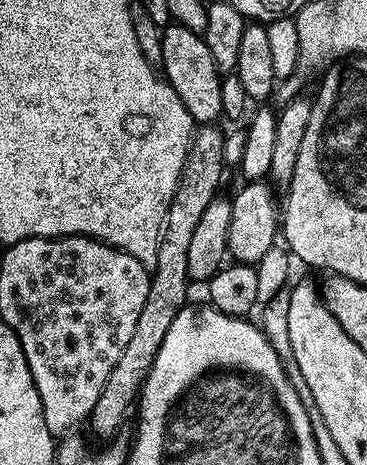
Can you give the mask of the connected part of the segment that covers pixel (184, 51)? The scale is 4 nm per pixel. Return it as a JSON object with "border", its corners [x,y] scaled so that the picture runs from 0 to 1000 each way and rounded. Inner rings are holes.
{"border":[[[463,47],[441,58],[439,97],[444,99],[444,133],[436,144],[444,148],[447,170],[458,172],[477,202],[488,202],[499,228],[510,228],[510,245],[520,245],[520,254],[540,269],[580,267],[591,262],[591,256],[599,260],[608,249],[608,194],[602,191],[608,157],[586,142],[586,125],[575,125],[575,108],[564,108],[559,80],[510,65],[510,56]]]}

